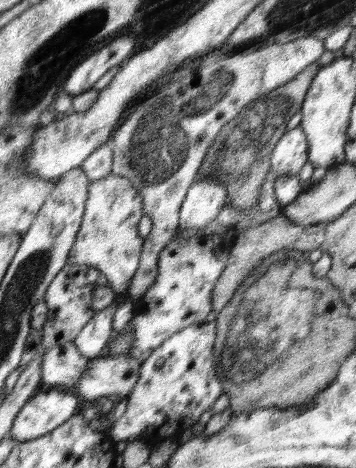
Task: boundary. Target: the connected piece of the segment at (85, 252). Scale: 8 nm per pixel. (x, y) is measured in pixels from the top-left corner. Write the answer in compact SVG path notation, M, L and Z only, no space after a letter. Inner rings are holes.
M108 175L90 182L90 198L83 216L82 230L68 255L67 265L84 265L98 270L110 283L116 299L130 296L130 284L139 270L145 240L138 235L138 222L144 216L145 202L137 186L126 177Z

